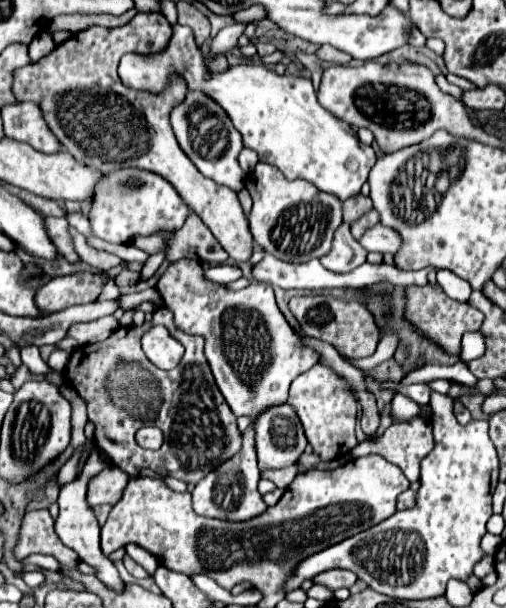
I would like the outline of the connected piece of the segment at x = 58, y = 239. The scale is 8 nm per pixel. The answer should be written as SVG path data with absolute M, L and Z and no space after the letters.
M46 217L44 227L46 227L48 239L64 255L64 259L68 259L70 263L78 261L78 255L74 253L74 247L72 247L72 239L68 235L68 221L64 217Z

